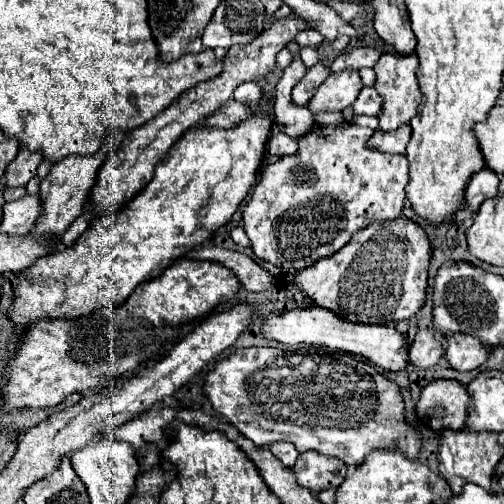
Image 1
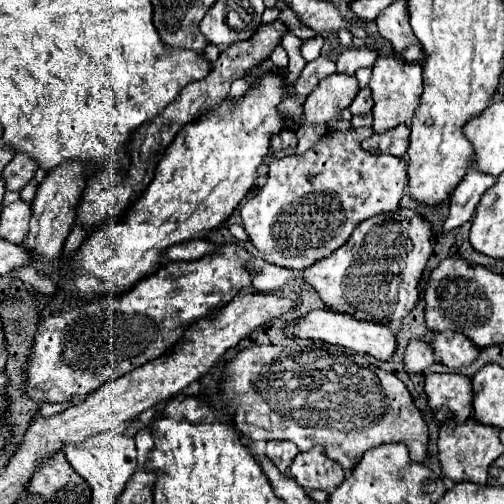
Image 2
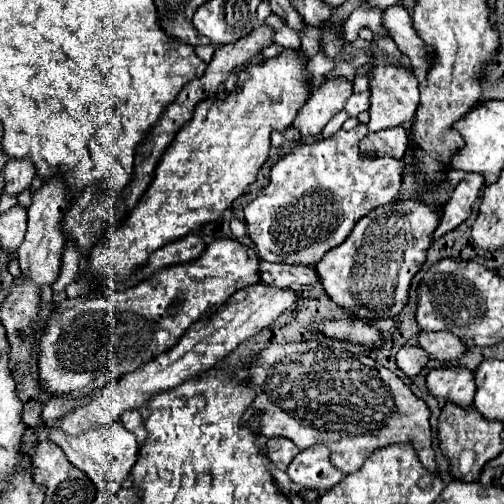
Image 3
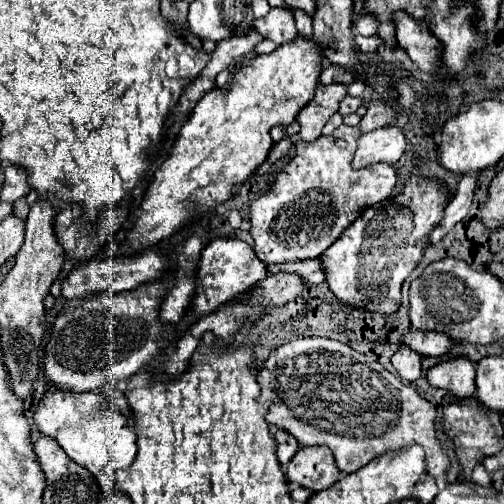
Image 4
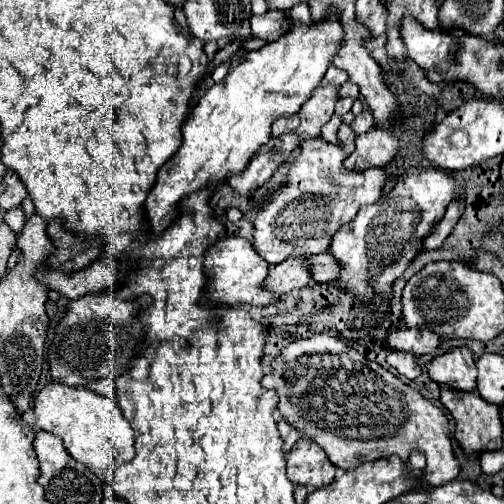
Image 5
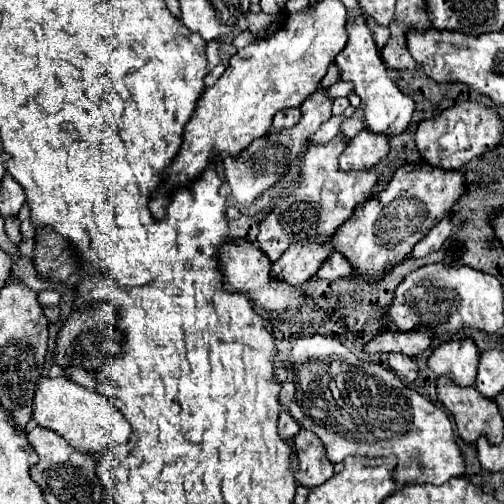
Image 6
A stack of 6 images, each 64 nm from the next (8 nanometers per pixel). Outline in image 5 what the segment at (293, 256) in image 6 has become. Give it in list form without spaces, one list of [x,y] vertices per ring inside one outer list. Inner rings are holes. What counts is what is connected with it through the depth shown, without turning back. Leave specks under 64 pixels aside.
[[[290,258],[278,266],[270,266],[264,280],[264,288],[274,292],[278,298],[294,290],[302,290],[310,282],[308,262],[304,258]]]

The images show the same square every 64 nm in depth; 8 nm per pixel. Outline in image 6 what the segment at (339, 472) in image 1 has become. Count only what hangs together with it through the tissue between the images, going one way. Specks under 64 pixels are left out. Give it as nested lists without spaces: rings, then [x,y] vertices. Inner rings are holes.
[[[300,430],[294,438],[296,442],[296,482],[314,488],[324,484],[334,476],[334,466],[326,456],[320,438],[310,430]]]

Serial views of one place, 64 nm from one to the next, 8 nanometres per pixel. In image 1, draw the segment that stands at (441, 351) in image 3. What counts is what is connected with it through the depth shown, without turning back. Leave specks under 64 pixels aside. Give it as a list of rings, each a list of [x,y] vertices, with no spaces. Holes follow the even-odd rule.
[[[454,334],[448,338],[448,346],[444,352],[446,360],[454,370],[460,372],[470,372],[480,368],[488,356],[490,348],[486,348],[478,338],[468,336],[468,334]]]

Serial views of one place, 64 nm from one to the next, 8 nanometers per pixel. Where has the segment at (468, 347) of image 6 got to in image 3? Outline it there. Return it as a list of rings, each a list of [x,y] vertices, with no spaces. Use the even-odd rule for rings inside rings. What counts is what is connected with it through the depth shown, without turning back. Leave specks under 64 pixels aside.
[[[464,366],[430,370],[430,374],[426,376],[426,386],[434,398],[442,398],[444,402],[452,402],[464,410],[472,406],[476,392],[474,374]]]

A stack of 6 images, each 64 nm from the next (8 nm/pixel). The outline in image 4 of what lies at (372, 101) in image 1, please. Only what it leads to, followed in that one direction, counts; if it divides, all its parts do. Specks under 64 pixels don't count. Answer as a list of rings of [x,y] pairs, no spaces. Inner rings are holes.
[[[346,96],[342,102],[340,102],[340,114],[346,116],[346,114],[352,114],[358,110],[358,106],[362,104],[362,98],[354,98],[354,96]]]

